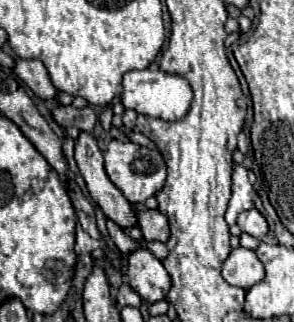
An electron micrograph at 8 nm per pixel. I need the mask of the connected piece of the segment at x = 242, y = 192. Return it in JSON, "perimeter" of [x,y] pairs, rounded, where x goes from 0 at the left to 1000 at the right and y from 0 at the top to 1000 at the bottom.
{"perimeter":[[[827,509],[793,516],[793,609],[779,621],[765,683],[779,702],[806,689],[813,658],[861,646],[861,584],[840,553],[840,522]]]}

